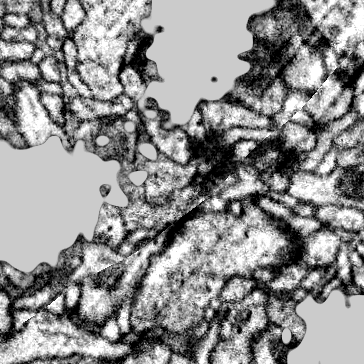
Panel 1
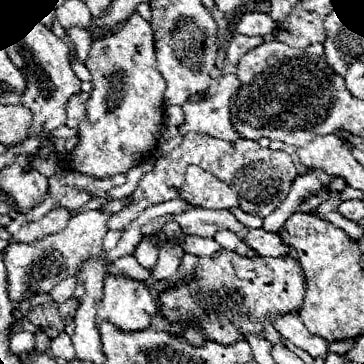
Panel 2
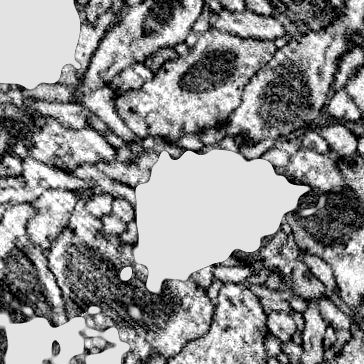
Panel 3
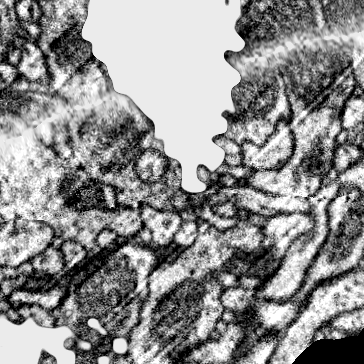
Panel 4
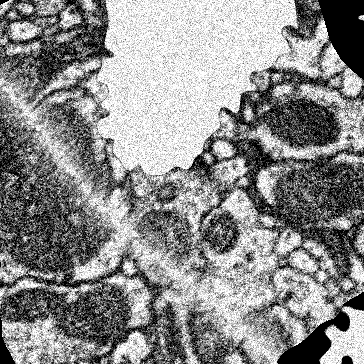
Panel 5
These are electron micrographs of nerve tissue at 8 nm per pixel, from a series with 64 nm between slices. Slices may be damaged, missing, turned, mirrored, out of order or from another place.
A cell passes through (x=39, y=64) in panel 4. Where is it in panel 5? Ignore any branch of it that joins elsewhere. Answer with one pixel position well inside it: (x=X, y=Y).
(x=135, y=347)

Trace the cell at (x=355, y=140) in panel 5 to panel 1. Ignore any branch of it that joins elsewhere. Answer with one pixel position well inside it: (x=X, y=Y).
(x=207, y=249)

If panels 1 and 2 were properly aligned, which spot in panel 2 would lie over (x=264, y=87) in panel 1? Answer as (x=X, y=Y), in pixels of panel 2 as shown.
(x=169, y=324)

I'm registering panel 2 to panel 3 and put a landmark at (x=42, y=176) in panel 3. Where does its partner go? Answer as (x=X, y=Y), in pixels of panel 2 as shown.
(x=91, y=274)

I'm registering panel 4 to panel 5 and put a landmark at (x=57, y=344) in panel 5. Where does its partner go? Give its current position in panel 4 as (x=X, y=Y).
(x=63, y=0)

